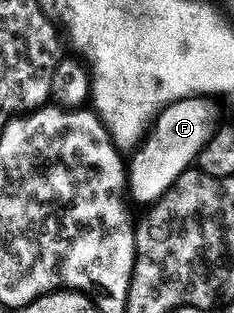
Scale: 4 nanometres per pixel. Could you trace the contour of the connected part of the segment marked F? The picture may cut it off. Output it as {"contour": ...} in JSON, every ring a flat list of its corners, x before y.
{"contour":[[195,95,173,101,165,105,161,113,154,118,152,128,143,136,140,144,133,150,134,158,128,161,128,197,131,202,150,207,161,200,176,183,176,179,185,169,197,162,198,152,208,143,214,134,214,105,207,96]]}

